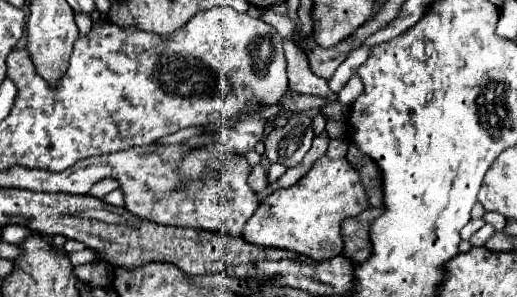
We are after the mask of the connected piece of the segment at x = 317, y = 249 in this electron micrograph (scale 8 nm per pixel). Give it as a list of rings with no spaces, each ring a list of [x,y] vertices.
[[[323,155],[297,185],[277,189],[261,201],[255,215],[245,223],[243,239],[253,245],[297,251],[315,261],[331,259],[343,251],[341,221],[359,215],[367,207],[369,201],[365,201],[365,189],[361,189],[357,169],[345,157],[331,159]]]

